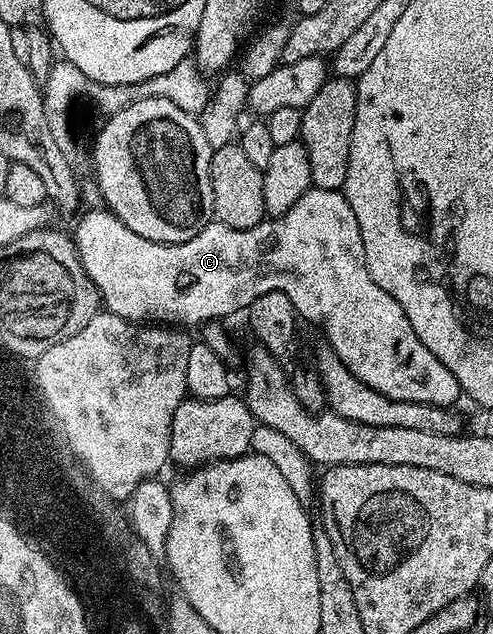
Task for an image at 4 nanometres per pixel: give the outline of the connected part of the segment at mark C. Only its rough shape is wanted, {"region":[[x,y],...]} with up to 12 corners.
{"region":[[342,191],[153,243],[72,231],[101,306],[139,325],[283,291],[364,385],[447,409],[456,377],[364,261]]}

